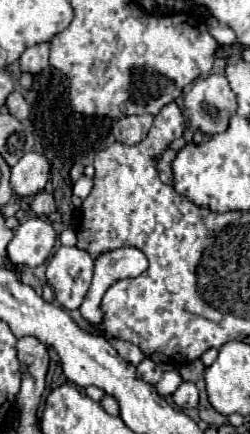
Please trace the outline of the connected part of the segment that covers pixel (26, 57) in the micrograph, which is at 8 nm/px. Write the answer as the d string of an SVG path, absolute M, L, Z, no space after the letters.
M38 43L34 47L28 47L20 55L20 69L30 73L40 73L48 67L48 55L50 55L50 43Z

